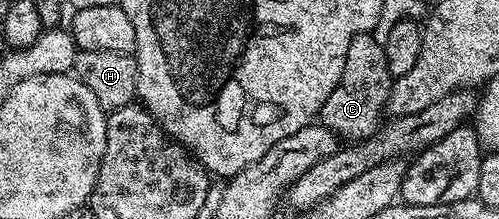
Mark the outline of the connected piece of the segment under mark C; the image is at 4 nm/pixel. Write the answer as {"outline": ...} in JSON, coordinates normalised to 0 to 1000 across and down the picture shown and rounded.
{"outline":[[[715,155],[701,192],[701,228],[693,228],[693,283],[685,301],[685,356],[641,493],[639,562],[683,644],[693,639],[689,648],[727,648],[754,616],[766,566],[762,525],[772,525],[778,484],[790,352],[778,315],[770,205],[749,169],[745,155]]]}

